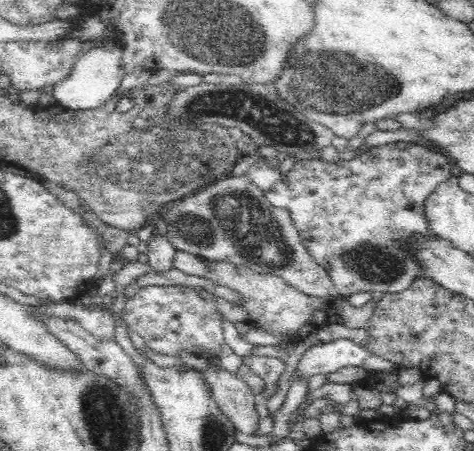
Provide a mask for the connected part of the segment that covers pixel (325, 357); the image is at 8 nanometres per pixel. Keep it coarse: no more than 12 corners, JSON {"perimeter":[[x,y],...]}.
{"perimeter":[[339,337],[311,346],[294,373],[313,377],[343,367],[400,370],[371,357],[365,346]]}

